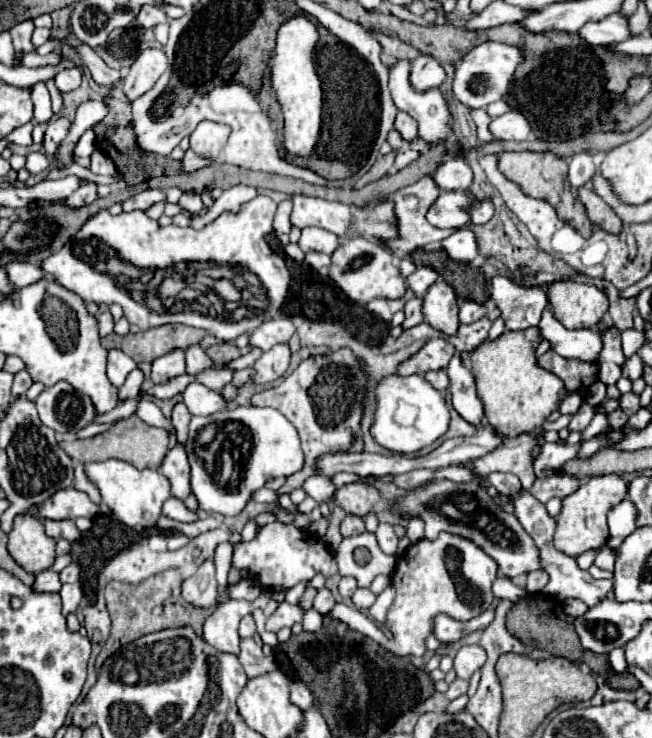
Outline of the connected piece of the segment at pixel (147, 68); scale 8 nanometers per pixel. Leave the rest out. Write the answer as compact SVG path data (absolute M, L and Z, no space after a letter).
M147 49L143 51L133 67L129 69L127 77L123 79L123 93L129 101L135 101L143 93L147 93L157 79L167 69L167 57L161 49Z

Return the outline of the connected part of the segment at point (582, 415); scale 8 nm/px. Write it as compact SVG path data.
M583 403L583 405L579 407L579 411L573 415L573 419L571 419L571 423L569 423L569 431L579 431L579 433L581 433L581 431L585 431L585 429L587 429L587 425L591 423L593 415L595 415L593 405Z

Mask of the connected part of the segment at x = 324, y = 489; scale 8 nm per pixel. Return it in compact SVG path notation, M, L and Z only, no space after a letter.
M309 477L305 483L303 483L303 491L313 497L317 502L329 502L334 499L336 487L331 485L331 479L329 477Z

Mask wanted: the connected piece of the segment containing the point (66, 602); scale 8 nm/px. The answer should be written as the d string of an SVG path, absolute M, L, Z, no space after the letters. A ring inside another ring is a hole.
M73 583L73 585L63 585L59 595L63 599L63 615L69 615L69 613L73 613L79 607L83 591L81 591L79 583Z

